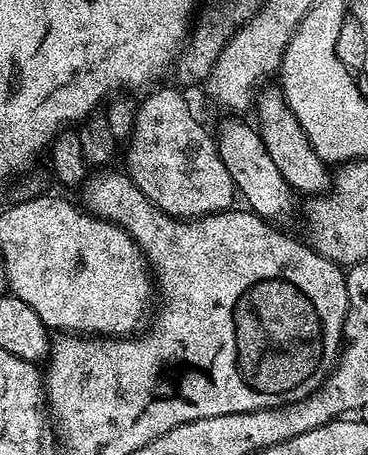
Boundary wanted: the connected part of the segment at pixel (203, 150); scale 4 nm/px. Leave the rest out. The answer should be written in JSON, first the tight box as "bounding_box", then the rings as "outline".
{"bounding_box":[126,90,237,218],"outline":[[[159,90],[156,94],[148,93],[147,99],[139,102],[139,110],[135,113],[135,127],[127,146],[126,173],[131,179],[169,216],[174,218],[204,218],[207,214],[220,214],[223,210],[232,209],[237,191],[229,176],[229,168],[225,168],[225,160],[221,160],[216,139],[195,119],[191,106],[175,90]]]}

